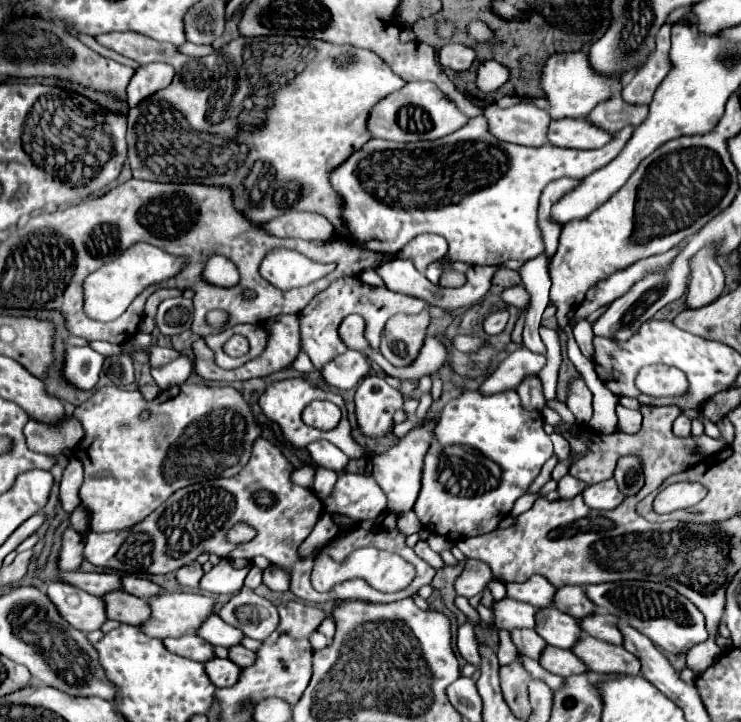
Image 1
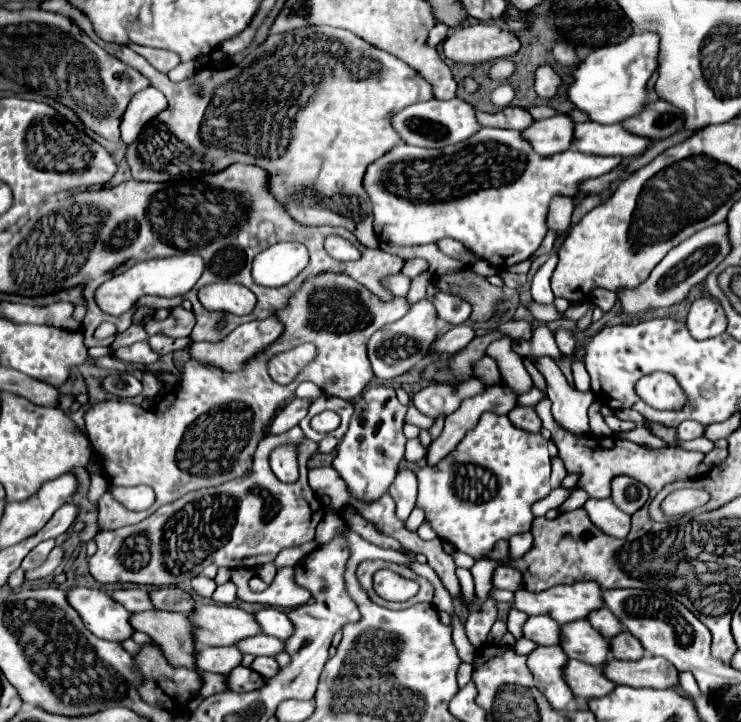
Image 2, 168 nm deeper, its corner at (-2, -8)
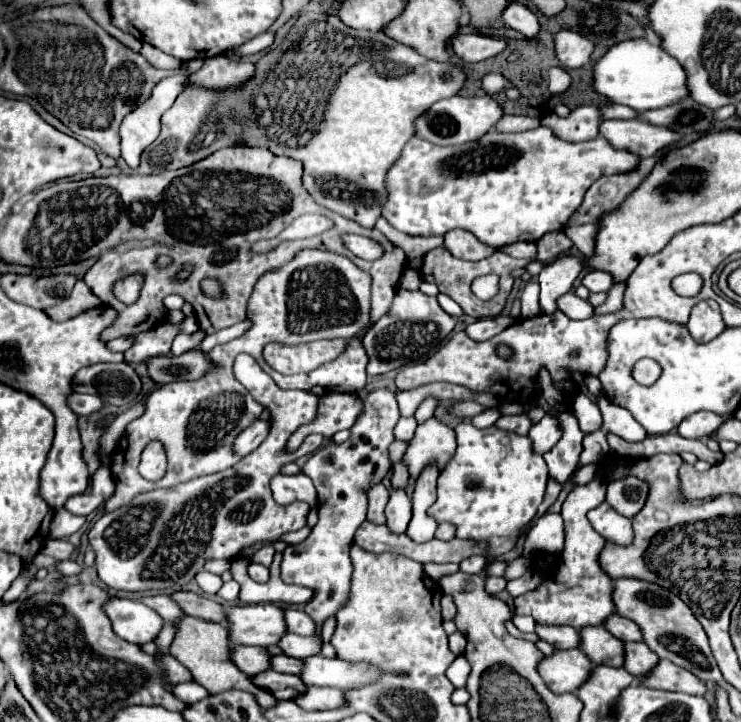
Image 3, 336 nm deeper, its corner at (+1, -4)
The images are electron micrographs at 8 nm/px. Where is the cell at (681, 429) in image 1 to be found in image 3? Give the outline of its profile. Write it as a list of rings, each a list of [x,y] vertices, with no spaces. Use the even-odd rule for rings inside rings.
[[[697,412],[693,416],[687,416],[677,432],[683,436],[683,438],[707,438],[709,434],[713,434],[719,426],[721,426],[723,418],[713,414],[713,412]]]

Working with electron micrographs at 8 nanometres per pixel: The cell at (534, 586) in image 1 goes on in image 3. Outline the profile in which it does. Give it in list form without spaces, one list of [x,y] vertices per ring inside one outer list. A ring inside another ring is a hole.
[[[601,476],[585,486],[575,486],[571,490],[561,510],[561,516],[565,520],[565,548],[561,554],[563,566],[559,566],[553,578],[545,578],[539,588],[517,596],[515,614],[533,616],[541,624],[567,624],[579,630],[583,626],[599,626],[607,616],[615,612],[611,598],[613,580],[599,568],[597,562],[597,556],[605,546],[605,538],[599,536],[587,520],[587,512],[605,500],[605,490],[607,480]]]

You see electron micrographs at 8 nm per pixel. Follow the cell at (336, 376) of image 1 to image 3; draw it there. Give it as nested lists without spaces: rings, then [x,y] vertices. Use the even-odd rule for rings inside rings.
[[[259,418],[237,436],[237,440],[233,442],[233,450],[239,456],[247,456],[267,438],[267,434],[269,434],[269,418]]]

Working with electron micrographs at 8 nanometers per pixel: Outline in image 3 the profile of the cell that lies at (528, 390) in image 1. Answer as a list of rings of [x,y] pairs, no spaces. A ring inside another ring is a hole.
[[[517,414],[517,416],[501,416],[497,420],[497,428],[507,430],[507,432],[515,432],[519,436],[527,436],[529,428],[533,426],[533,422],[529,420],[527,414]]]

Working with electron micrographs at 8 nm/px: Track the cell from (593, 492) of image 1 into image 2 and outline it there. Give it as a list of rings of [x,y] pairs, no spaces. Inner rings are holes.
[[[590,498],[584,504],[592,524],[596,524],[596,528],[600,528],[604,534],[608,532],[608,536],[614,538],[624,538],[630,530],[630,516],[624,514],[620,508],[616,508],[616,504],[612,504],[610,498],[604,500],[594,500]]]

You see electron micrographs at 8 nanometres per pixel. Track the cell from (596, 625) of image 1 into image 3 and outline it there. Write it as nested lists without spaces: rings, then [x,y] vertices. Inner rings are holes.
[[[625,642],[625,664],[623,668],[631,674],[631,676],[643,676],[647,674],[653,664],[657,664],[659,658],[655,656],[655,652],[651,652],[643,642]]]

